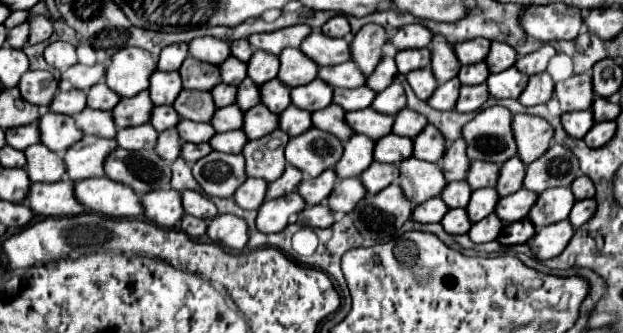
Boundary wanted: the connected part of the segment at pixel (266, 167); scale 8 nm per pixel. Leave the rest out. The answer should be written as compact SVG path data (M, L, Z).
M276 129L272 133L272 149L268 147L268 141L270 141L270 135L246 143L246 149L242 151L242 155L246 157L248 177L276 181L284 173L284 167L286 167L284 149L286 149L286 143L290 141L290 135Z

